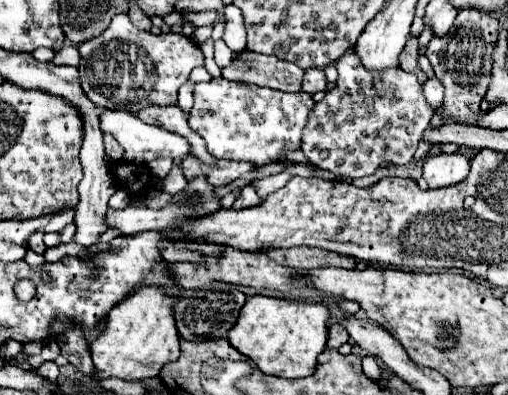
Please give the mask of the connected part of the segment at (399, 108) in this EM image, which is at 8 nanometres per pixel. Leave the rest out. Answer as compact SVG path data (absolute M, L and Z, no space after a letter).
M355 51L343 55L335 67L339 73L335 89L327 91L325 97L315 103L311 119L307 119L307 127L303 127L301 151L307 161L343 179L372 175L383 161L407 165L435 113L425 101L423 85L413 73L401 67L371 75L371 71L359 63Z

